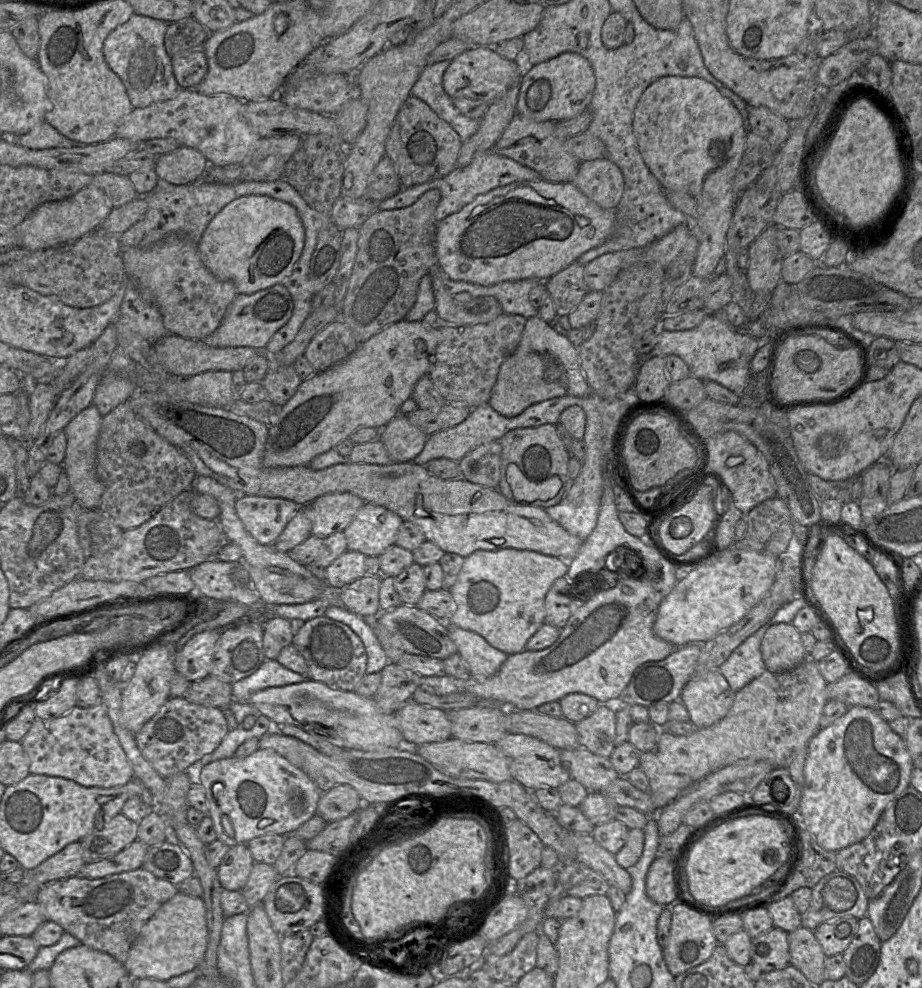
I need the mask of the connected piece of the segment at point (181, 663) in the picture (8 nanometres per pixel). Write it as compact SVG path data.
M205 630L192 636L175 655L176 672L195 682L210 675L211 662L221 630Z

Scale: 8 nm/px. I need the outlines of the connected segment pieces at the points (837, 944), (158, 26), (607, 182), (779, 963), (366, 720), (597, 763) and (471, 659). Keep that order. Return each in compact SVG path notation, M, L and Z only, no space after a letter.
M853 916L839 917L815 928L814 935L826 956L842 954L846 950L857 932L858 920Z
M140 14L117 26L106 38L103 55L110 69L123 82L134 108L144 108L153 103L172 98L181 88L173 74L171 57L164 47L168 23Z
M608 157L581 162L573 184L607 210L617 208L624 191L622 172Z
M773 927L768 932L751 938L751 961L758 964L763 972L791 965L788 932Z
M315 680L265 688L253 693L247 703L277 725L295 725L309 733L326 736L330 742L343 749L371 751L405 745L395 714L379 712L373 698L360 696L354 691L332 689Z
M584 747L562 749L560 750L560 759L571 779L580 782L589 792L600 792L618 777L626 777L619 776L609 757L596 755Z
M448 625L458 654L467 663L471 676L489 678L499 671L508 657L506 653L490 645L476 632Z

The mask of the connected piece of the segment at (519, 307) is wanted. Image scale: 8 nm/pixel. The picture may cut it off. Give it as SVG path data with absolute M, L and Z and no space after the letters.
M445 276L445 285L451 295L459 292L468 292L473 298L481 296L493 296L500 303L503 313L522 315L525 318L538 315L529 300L530 290L546 280L533 278L504 281L490 286L482 286L465 281L455 281Z

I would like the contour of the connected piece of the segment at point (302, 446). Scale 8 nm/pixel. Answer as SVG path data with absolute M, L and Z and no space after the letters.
M401 320L392 323L371 336L364 343L359 344L359 347L344 361L337 363L323 372L315 372L311 377L303 380L299 385L296 393L291 399L279 407L278 413L272 418L268 425L268 437L265 444L265 450L262 458L262 463L265 467L295 467L306 466L310 461L330 449L333 449L337 444L345 439L356 430L363 427L385 427L393 418L399 414L400 406L411 397L413 389L417 381L424 375L429 374L431 366L431 356L435 354L436 347L439 341L440 331L438 326L430 326L422 321L407 321Z

